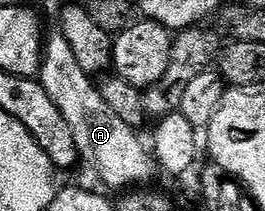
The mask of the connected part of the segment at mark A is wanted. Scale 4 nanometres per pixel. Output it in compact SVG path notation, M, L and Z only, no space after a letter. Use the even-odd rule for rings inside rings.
M58 30L48 31L43 46L43 62L39 65L37 77L45 86L45 94L57 102L57 110L61 110L65 122L69 122L69 130L73 130L73 142L77 142L77 150L84 161L95 167L95 172L111 188L131 190L143 186L154 172L157 165L152 153L139 141L140 133L130 128L113 110L109 110L109 102L101 98L96 81L81 70L73 50L63 33Z

